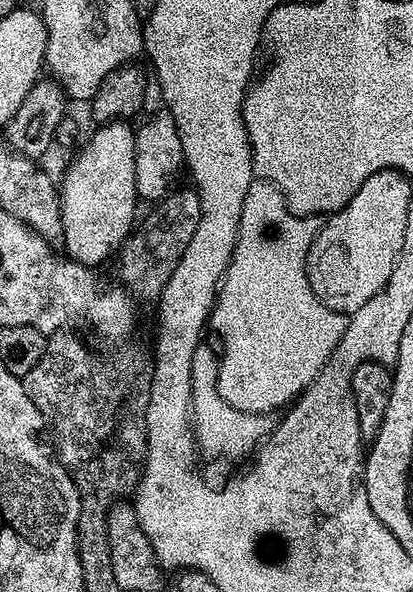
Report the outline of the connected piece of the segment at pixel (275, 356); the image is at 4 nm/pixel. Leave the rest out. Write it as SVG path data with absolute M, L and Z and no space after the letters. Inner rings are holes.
M253 180L249 184L249 192L245 194L245 204L241 210L241 224L239 225L239 235L233 248L233 256L227 265L227 271L223 274L223 281L219 284L219 293L215 296L215 306L211 309L209 319L210 329L215 329L215 334L219 337L219 342L223 345L223 352L218 355L219 375L217 376L217 391L221 394L221 400L241 412L250 414L271 414L275 410L282 411L290 407L295 399L306 390L307 386L321 372L323 365L329 360L329 356L337 348L341 336L345 336L348 315L339 314L333 308L329 308L313 292L313 288L307 279L307 253L313 244L313 240L319 234L319 229L323 226L324 219L319 216L304 216L294 214L287 207L287 201L283 199L283 194L274 186L272 182L266 180Z

